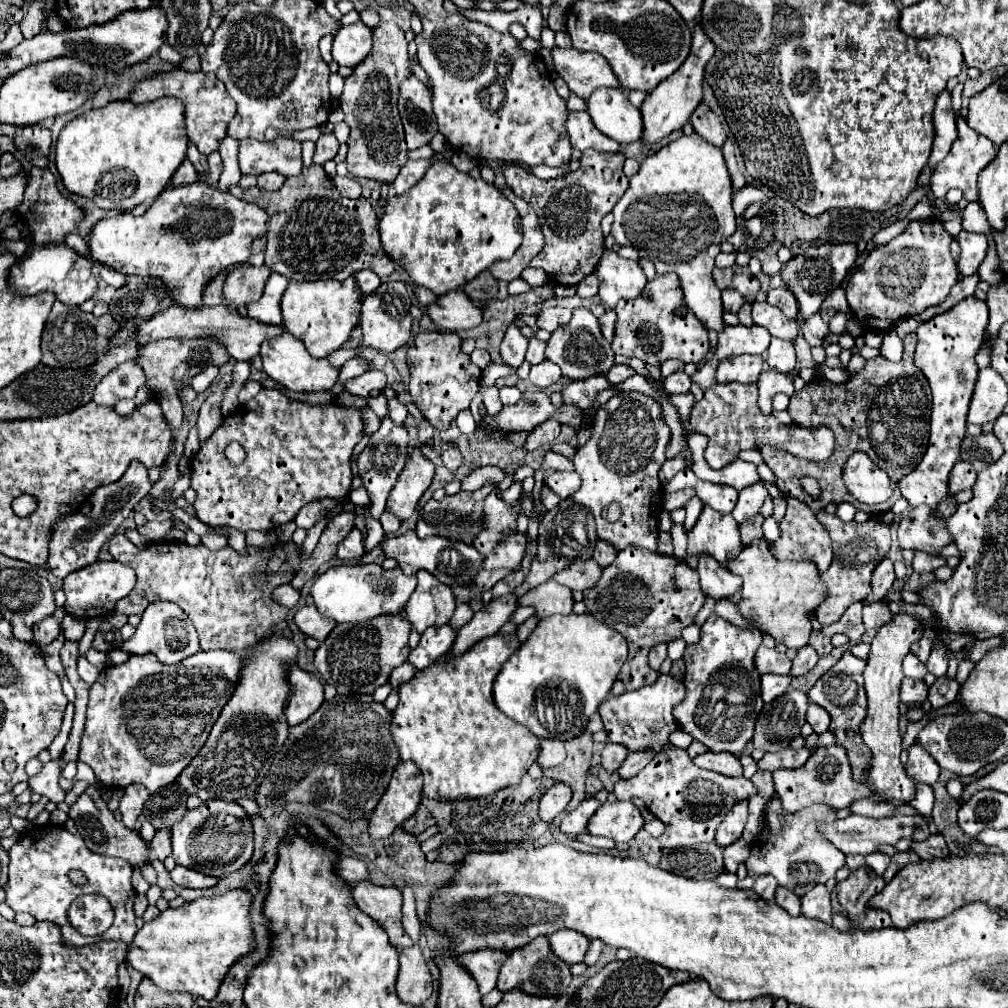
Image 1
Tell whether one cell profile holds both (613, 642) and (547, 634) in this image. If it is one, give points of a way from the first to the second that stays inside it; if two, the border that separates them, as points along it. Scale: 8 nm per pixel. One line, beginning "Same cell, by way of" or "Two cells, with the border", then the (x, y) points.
Same cell, by way of (580, 640)

